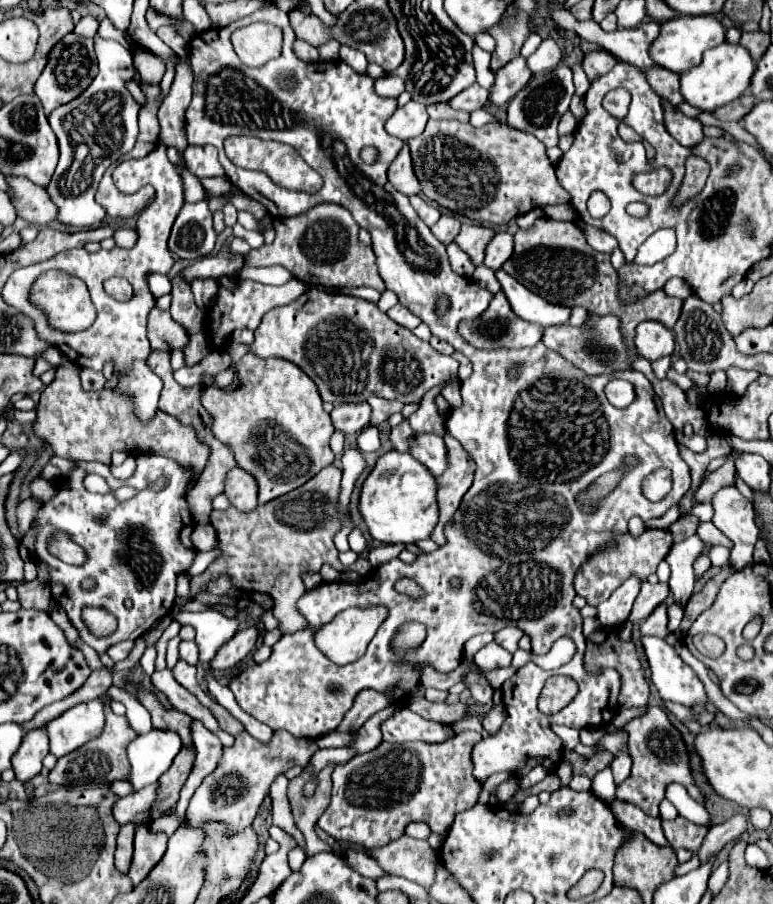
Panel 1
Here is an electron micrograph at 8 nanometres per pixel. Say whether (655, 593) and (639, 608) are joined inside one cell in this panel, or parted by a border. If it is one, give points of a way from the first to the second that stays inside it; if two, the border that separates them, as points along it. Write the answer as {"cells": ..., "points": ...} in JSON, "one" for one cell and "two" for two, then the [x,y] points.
{"cells":"one","points":[[648,603]]}

